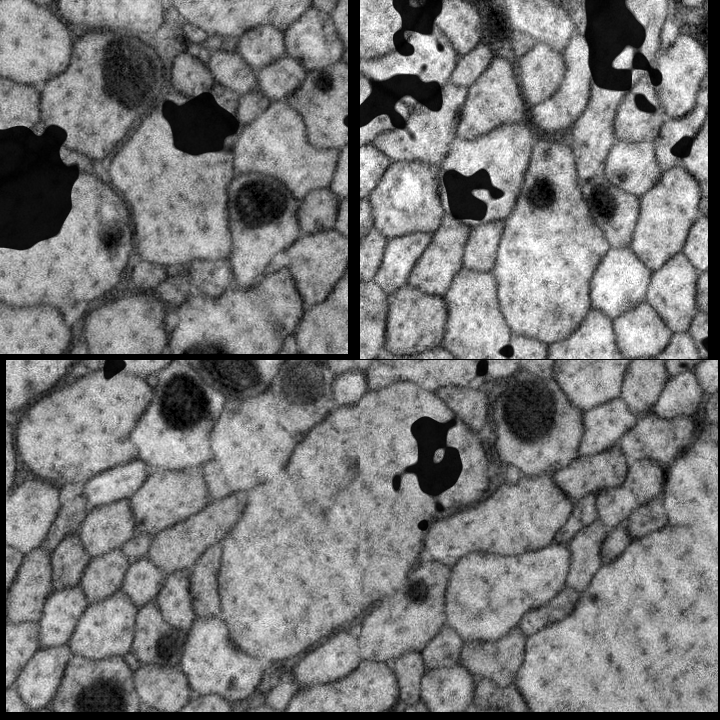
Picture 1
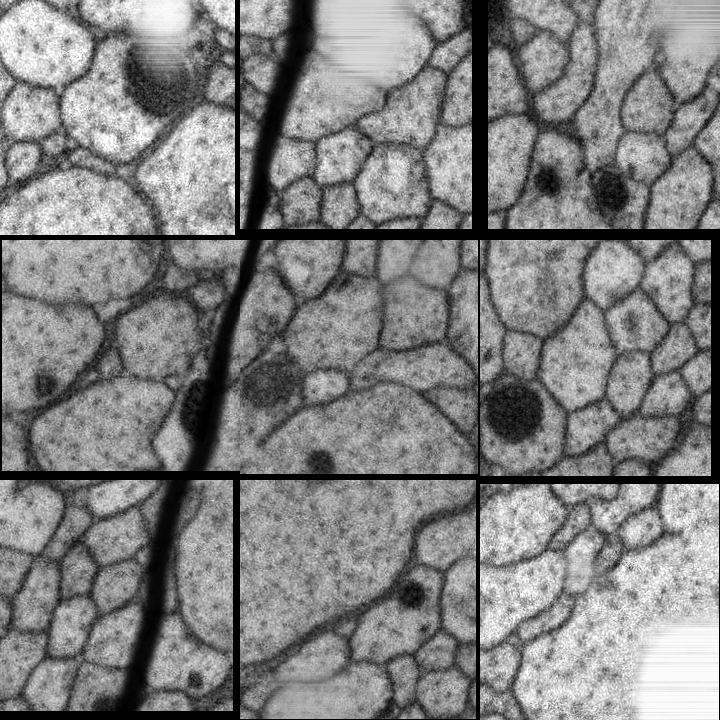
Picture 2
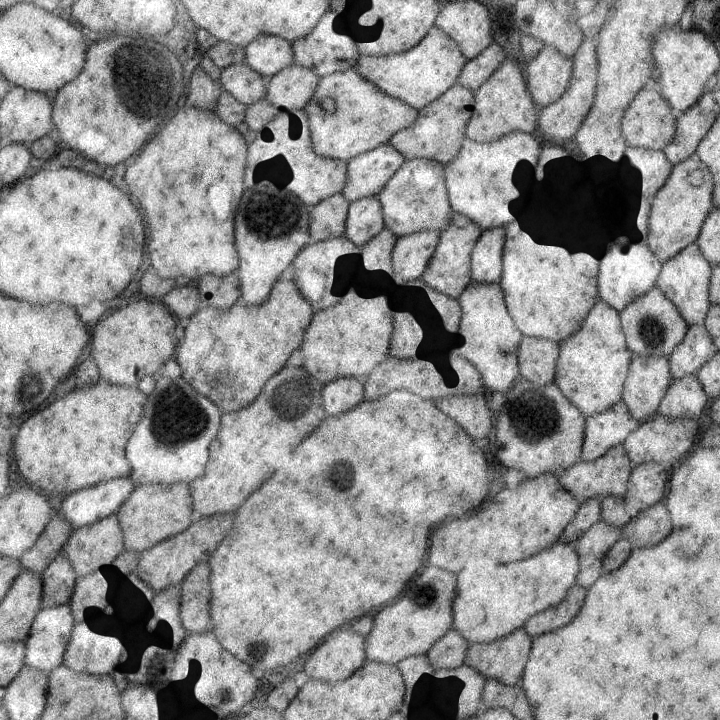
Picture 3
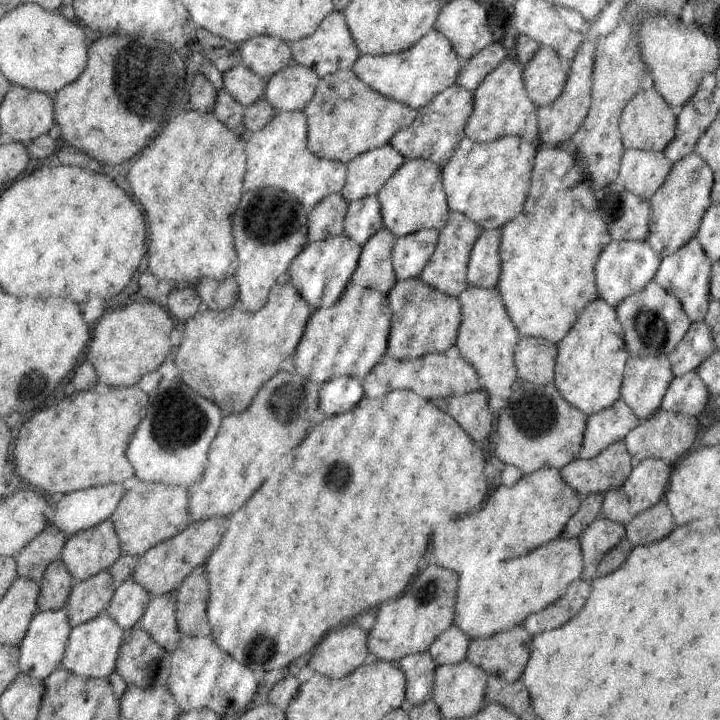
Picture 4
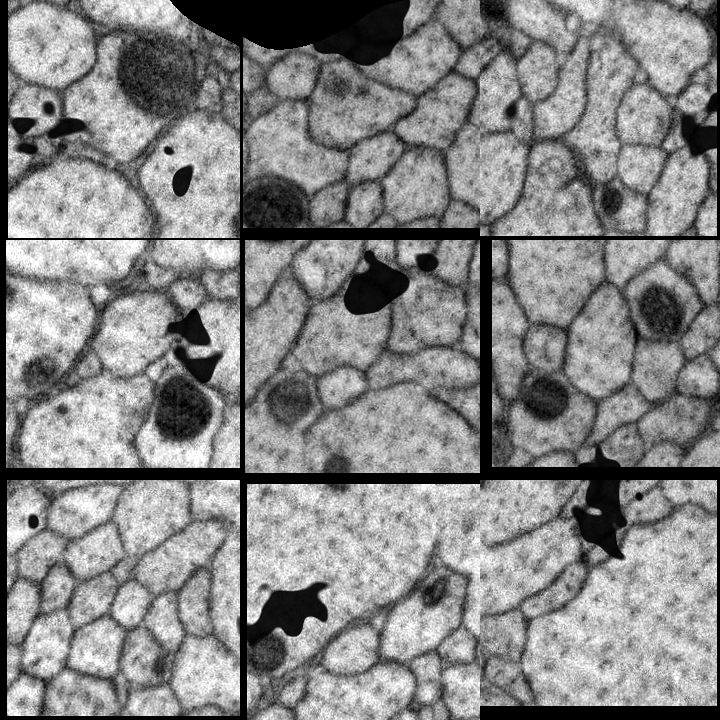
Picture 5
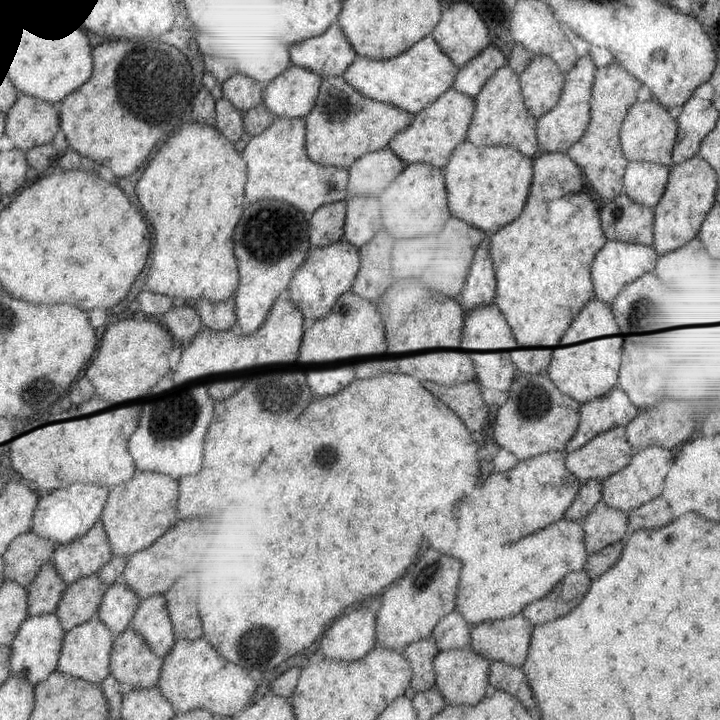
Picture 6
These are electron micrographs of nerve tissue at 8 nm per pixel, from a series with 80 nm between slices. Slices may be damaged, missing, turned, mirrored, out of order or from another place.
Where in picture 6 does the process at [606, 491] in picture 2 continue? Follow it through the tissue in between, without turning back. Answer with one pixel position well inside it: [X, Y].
[609, 452]

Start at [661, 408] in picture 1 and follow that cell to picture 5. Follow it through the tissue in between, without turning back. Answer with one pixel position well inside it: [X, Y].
[699, 378]

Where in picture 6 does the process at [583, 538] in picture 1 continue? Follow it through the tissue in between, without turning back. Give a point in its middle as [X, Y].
[604, 526]

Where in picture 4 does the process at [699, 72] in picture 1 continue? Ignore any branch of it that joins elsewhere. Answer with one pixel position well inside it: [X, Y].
[677, 56]

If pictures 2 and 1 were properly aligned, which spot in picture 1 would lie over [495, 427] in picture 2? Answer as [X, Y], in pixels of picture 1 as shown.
[510, 424]

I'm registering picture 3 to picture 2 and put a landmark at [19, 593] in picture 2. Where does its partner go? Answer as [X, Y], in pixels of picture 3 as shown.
[6, 598]

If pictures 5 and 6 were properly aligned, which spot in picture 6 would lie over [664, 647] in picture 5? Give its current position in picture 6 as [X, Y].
[668, 659]

